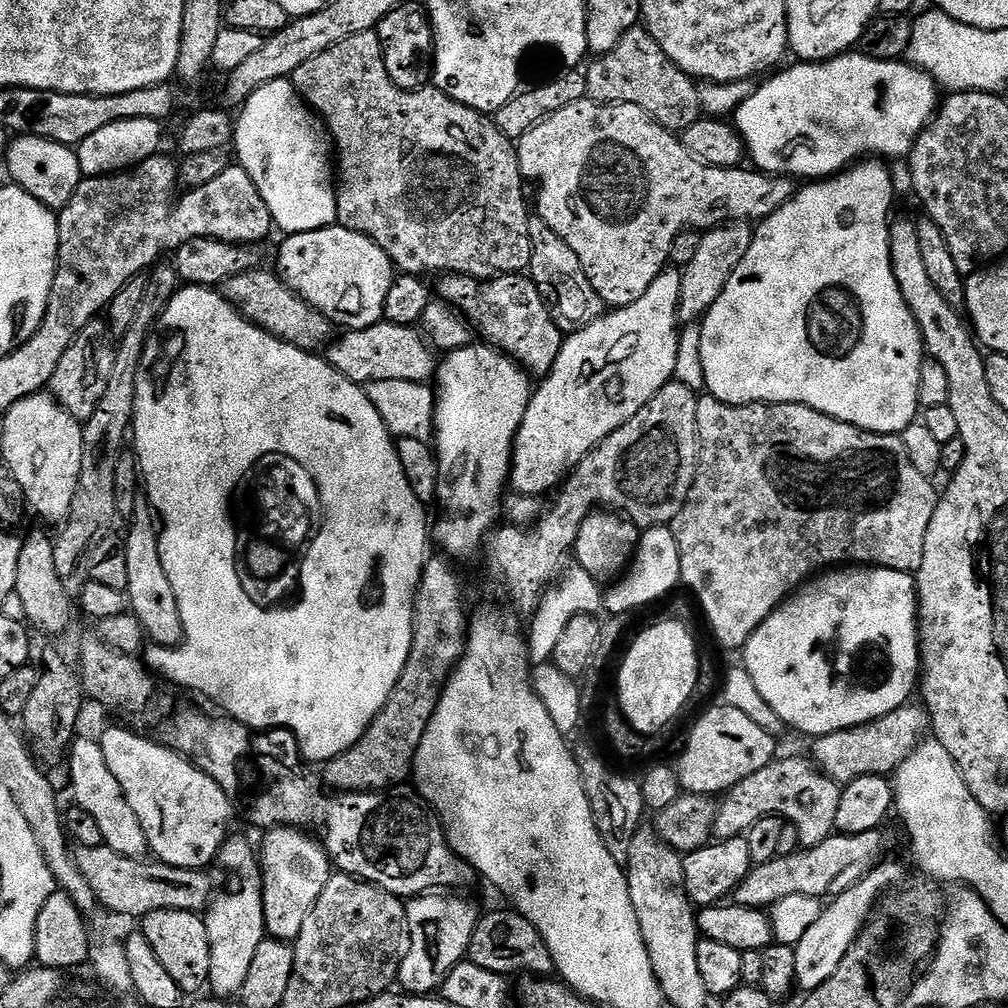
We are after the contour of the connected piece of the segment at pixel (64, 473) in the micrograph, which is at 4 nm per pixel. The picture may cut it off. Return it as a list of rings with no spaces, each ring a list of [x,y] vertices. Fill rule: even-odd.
[[[37,394],[30,398],[22,398],[22,402],[18,402],[11,408],[9,412],[3,413],[2,423],[6,426],[6,450],[2,453],[3,467],[10,470],[10,474],[14,474],[14,478],[18,478],[18,486],[22,486],[22,494],[24,495],[24,503],[29,509],[32,508],[45,520],[48,524],[63,525],[70,514],[70,506],[74,502],[74,494],[78,490],[78,474],[82,474],[82,434],[84,429],[81,421],[76,420],[68,413],[60,404],[57,404],[48,394]]]

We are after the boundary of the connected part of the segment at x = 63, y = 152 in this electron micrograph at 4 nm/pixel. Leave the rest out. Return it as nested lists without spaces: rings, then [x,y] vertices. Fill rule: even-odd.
[[[17,135],[9,143],[6,163],[11,183],[53,210],[64,208],[74,198],[74,190],[78,190],[82,179],[75,151],[56,140]]]

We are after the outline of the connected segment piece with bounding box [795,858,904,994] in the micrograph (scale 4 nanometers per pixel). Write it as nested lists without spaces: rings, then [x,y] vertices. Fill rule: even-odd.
[[[891,858],[885,859],[877,864],[876,869],[865,880],[860,881],[850,890],[846,890],[841,896],[835,897],[829,903],[832,905],[829,906],[828,904],[823,909],[818,920],[814,922],[810,930],[806,931],[802,940],[795,946],[796,988],[799,991],[802,990],[801,993],[807,994],[818,986],[822,986],[822,982],[826,982],[826,978],[830,978],[830,974],[834,974],[834,970],[838,970],[842,958],[846,958],[850,946],[860,936],[861,930],[868,923],[878,901],[889,890],[895,889],[899,885],[896,883],[903,876],[904,868],[902,865],[895,864]]]

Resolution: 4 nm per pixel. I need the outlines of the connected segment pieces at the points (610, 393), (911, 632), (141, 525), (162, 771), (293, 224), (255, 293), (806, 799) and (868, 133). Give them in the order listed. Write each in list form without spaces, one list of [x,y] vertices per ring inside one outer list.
[[[675,267],[665,268],[650,290],[625,308],[613,308],[605,311],[599,320],[590,322],[582,330],[571,333],[565,339],[558,354],[558,362],[543,377],[539,386],[532,393],[522,426],[516,435],[512,447],[512,475],[510,488],[518,495],[543,497],[543,492],[551,488],[559,489],[573,468],[577,468],[600,443],[614,430],[626,426],[662,386],[673,383],[675,363],[678,359],[679,338],[682,323],[679,318],[679,296],[682,294],[682,276]]]
[[[844,566],[839,570],[825,571],[823,574],[817,575],[803,590],[789,596],[785,603],[768,615],[768,619],[762,622],[762,626],[758,626],[758,630],[754,630],[754,634],[744,645],[742,655],[744,655],[743,667],[747,668],[750,678],[754,678],[754,686],[758,686],[758,694],[762,694],[762,698],[766,698],[766,702],[772,707],[774,714],[778,714],[778,718],[789,729],[797,728],[800,732],[823,734],[856,728],[860,724],[869,724],[871,720],[877,720],[894,710],[903,708],[913,699],[912,691],[915,688],[917,691],[918,688],[918,677],[921,675],[922,669],[920,667],[918,601],[915,579],[907,572],[875,566]]]
[[[140,498],[134,506],[134,519],[131,521],[132,529],[128,536],[123,537],[126,550],[126,563],[128,572],[128,590],[126,604],[132,615],[138,618],[138,622],[144,627],[144,635],[153,645],[161,648],[174,648],[184,643],[184,627],[182,626],[182,614],[178,610],[178,598],[174,598],[174,586],[170,586],[170,578],[166,578],[166,570],[162,566],[160,557],[160,537],[158,524],[154,519],[154,509],[147,499]]]
[[[108,728],[98,736],[110,774],[118,778],[130,810],[142,822],[151,855],[171,868],[207,869],[207,864],[219,857],[220,847],[230,835],[233,801],[214,778],[195,768],[191,759],[152,740],[124,728]]]
[[[291,79],[275,80],[250,94],[234,120],[234,149],[239,167],[250,174],[258,194],[270,206],[273,225],[281,233],[309,232],[330,228],[336,219],[336,186],[334,179],[334,145],[328,135],[328,126],[300,99]]]
[[[263,267],[253,268],[250,272],[230,278],[222,286],[224,299],[251,324],[257,324],[263,332],[269,332],[274,338],[290,346],[313,354],[327,349],[334,339],[332,321],[326,319],[318,310],[314,310],[310,302],[294,294],[294,290],[283,284],[275,271],[264,271]]]
[[[777,758],[762,770],[758,770],[758,774],[750,774],[750,778],[738,782],[726,793],[721,799],[724,801],[719,801],[712,830],[719,839],[725,840],[745,835],[752,829],[754,822],[762,818],[779,816],[791,827],[792,824],[796,827],[798,840],[801,843],[799,845],[803,849],[813,848],[836,832],[841,791],[841,785],[825,776],[811,759]]]
[[[849,50],[832,60],[796,62],[793,65],[785,72],[772,74],[777,76],[769,75],[769,80],[753,90],[734,113],[734,127],[744,139],[747,159],[753,160],[751,163],[759,171],[770,176],[815,182],[835,176],[865,158],[907,158],[912,155],[916,139],[938,111],[936,81],[911,62],[875,60],[859,50]]]

